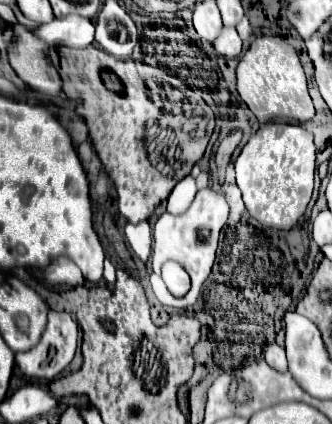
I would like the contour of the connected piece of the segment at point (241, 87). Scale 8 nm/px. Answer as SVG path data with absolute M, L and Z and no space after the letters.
M259 36L251 42L237 66L237 92L259 122L269 122L273 118L293 118L307 122L315 116L299 56L295 48L279 36Z

